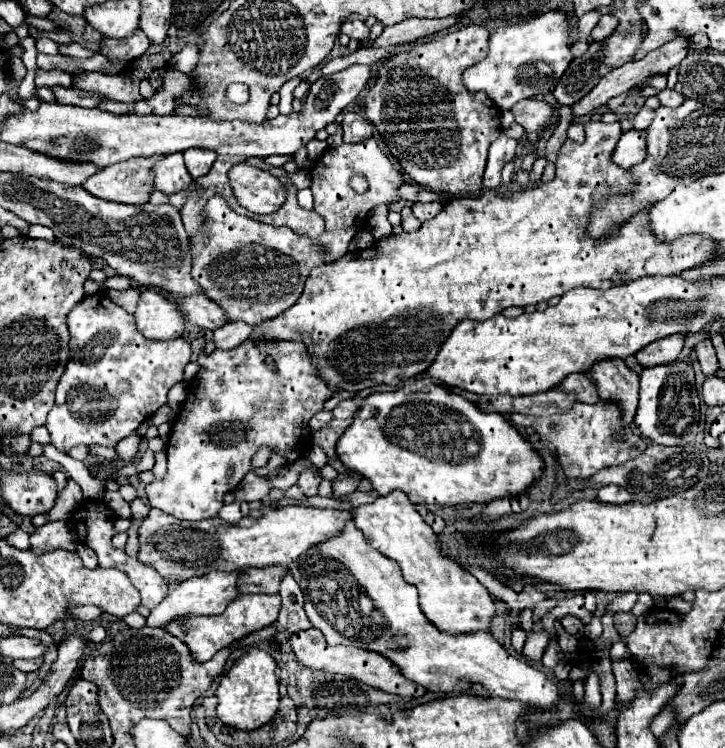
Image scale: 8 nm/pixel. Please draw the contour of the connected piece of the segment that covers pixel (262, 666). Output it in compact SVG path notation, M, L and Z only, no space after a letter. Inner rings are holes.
M249 649L237 663L229 669L229 673L221 679L217 687L217 717L235 729L253 731L261 725L269 723L279 707L279 681L275 677L275 659L263 649Z

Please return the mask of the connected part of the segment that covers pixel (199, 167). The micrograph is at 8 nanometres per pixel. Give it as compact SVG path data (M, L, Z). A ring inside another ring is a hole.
M189 149L183 155L185 155L185 167L193 179L207 175L209 169L213 167L213 161L217 159L215 151L201 151L201 149Z

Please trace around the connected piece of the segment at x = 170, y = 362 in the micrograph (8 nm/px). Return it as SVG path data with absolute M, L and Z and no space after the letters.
M89 295L67 315L71 333L71 359L57 383L57 399L47 415L51 443L67 453L75 445L115 447L119 439L137 431L159 407L167 405L167 393L183 381L183 369L191 361L191 347L183 339L149 341L133 323L133 317L107 295Z

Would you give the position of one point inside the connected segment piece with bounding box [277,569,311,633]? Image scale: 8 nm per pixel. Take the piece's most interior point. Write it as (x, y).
(292, 617)

